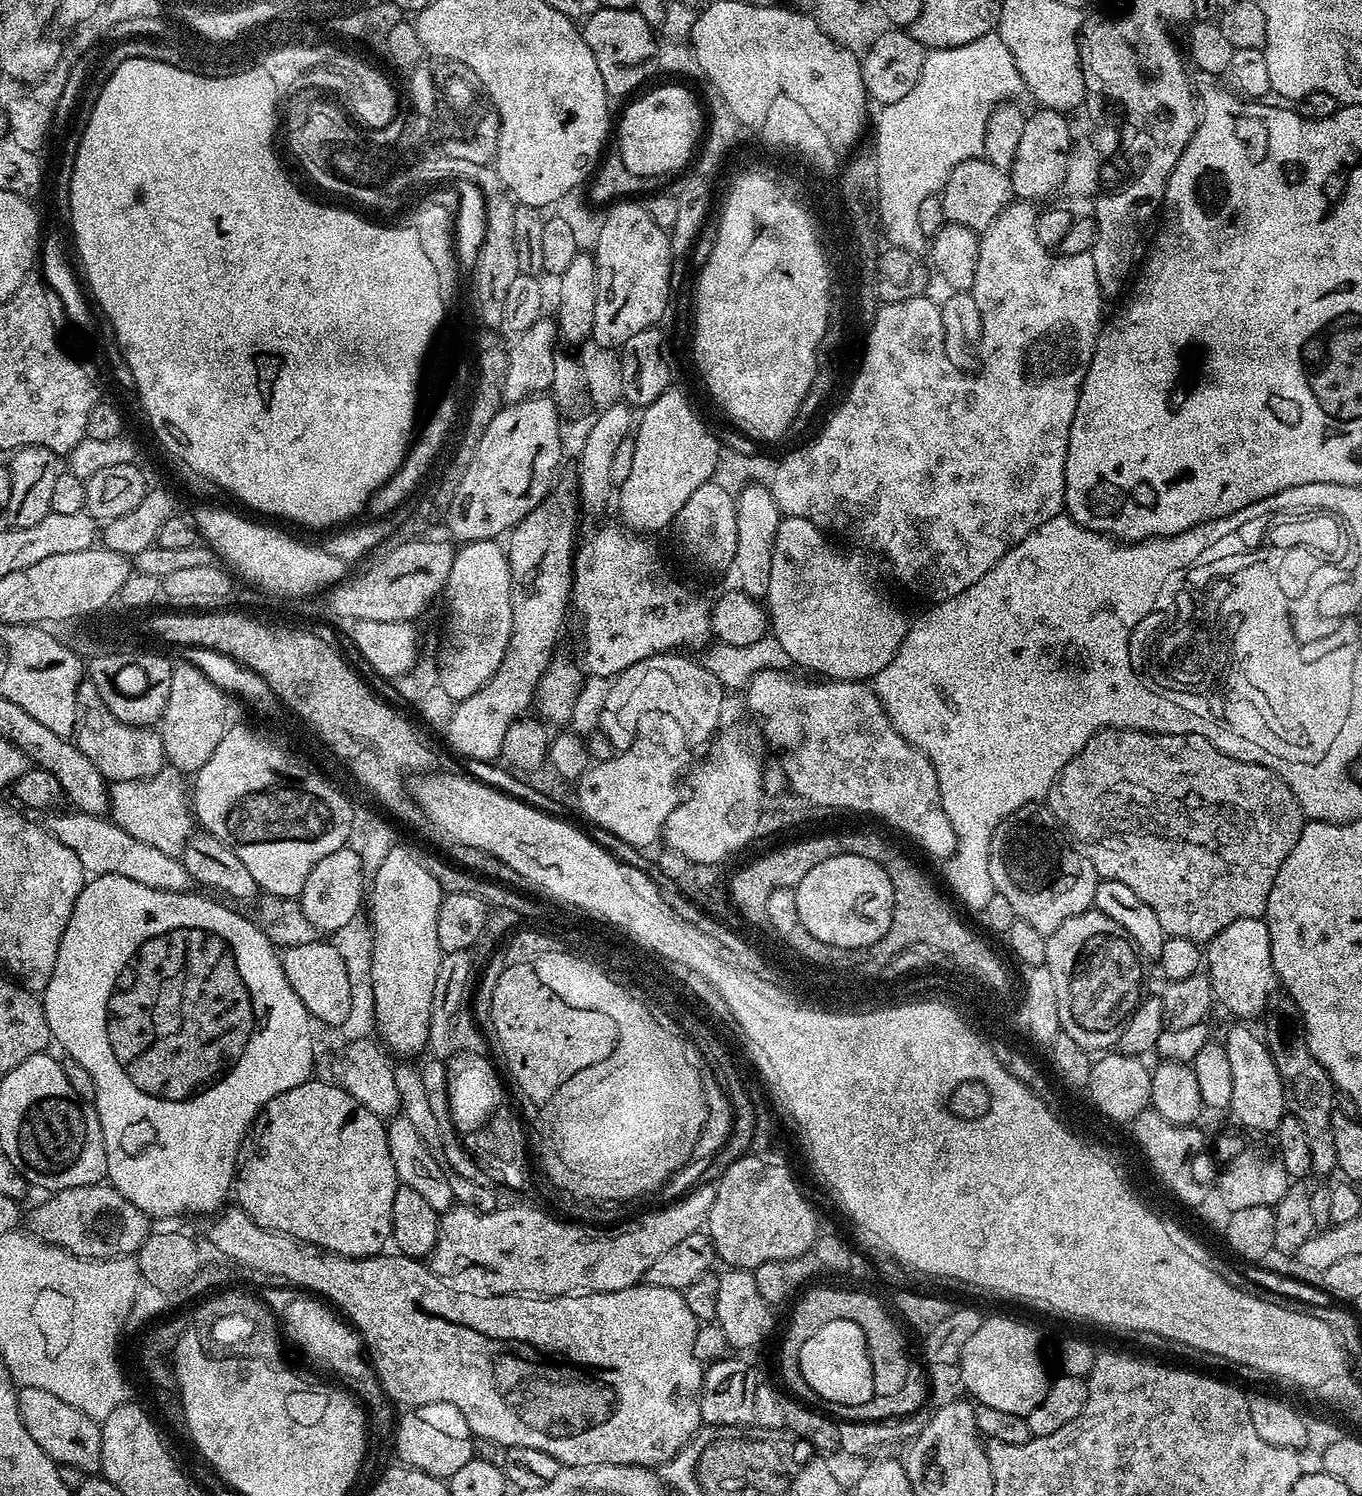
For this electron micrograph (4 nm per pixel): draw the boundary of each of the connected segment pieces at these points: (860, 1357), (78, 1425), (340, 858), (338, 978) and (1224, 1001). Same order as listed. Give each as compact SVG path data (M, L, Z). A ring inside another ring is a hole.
M839 1320L829 1322L826 1326L820 1327L815 1335L806 1338L802 1342L798 1354L802 1378L810 1384L811 1389L828 1402L841 1403L842 1406L857 1406L862 1402L870 1400L874 1394L874 1370L872 1369L872 1359L868 1353L868 1343L862 1334L862 1330L854 1322Z
M38 1386L20 1388L16 1393L18 1398L18 1414L22 1414L22 1426L30 1430L30 1438L50 1454L57 1464L74 1466L79 1472L96 1474L100 1472L100 1451L102 1450L102 1434L100 1424L86 1418L82 1410L74 1410L62 1402L55 1394L47 1390L38 1390Z
M345 846L334 850L334 854L326 854L326 858L322 858L322 862L318 862L318 866L314 866L314 870L310 870L310 874L306 878L306 886L302 886L298 899L302 914L306 914L306 922L310 922L310 926L314 926L317 933L335 934L340 927L349 922L350 918L362 912L360 903L363 900L365 903L366 900L366 876L364 880L364 860L362 857L364 856L355 847Z
M317 938L302 946L283 949L280 965L286 974L286 982L294 986L294 994L302 998L302 1006L312 1015L313 1021L339 1026L346 1021L350 1012L350 981L346 965L335 943L328 944L324 938Z
M1261 917L1238 918L1226 926L1206 944L1206 975L1212 983L1213 997L1236 1018L1256 1016L1269 1007L1272 991L1277 991L1278 981L1274 962L1270 958L1270 930Z

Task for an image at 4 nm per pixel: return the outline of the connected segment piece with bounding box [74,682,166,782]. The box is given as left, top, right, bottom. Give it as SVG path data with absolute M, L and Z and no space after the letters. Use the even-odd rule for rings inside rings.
M81 682L76 695L76 707L82 710L82 715L74 733L74 743L82 750L82 754L86 754L86 758L90 758L90 762L94 762L94 766L98 766L105 780L145 780L165 767L164 743L159 731L152 726L139 728L120 722L106 708L106 702L102 702L95 684Z

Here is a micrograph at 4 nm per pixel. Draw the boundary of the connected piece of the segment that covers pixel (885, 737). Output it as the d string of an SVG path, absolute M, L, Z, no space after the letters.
M775 668L754 674L746 695L749 710L762 725L767 743L771 747L773 744L780 751L777 753L782 754L797 791L812 800L845 804L850 813L865 813L872 818L877 816L890 827L897 828L902 835L909 836L922 851L937 856L940 862L953 856L956 852L956 835L954 826L950 826L950 818L946 818L946 810L942 810L934 766L930 758L923 756L909 740L898 734L875 691L864 682L829 679L821 682L816 678L799 680L790 673Z

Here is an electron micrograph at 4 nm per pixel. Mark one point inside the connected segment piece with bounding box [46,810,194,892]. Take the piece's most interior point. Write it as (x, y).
(103, 848)

